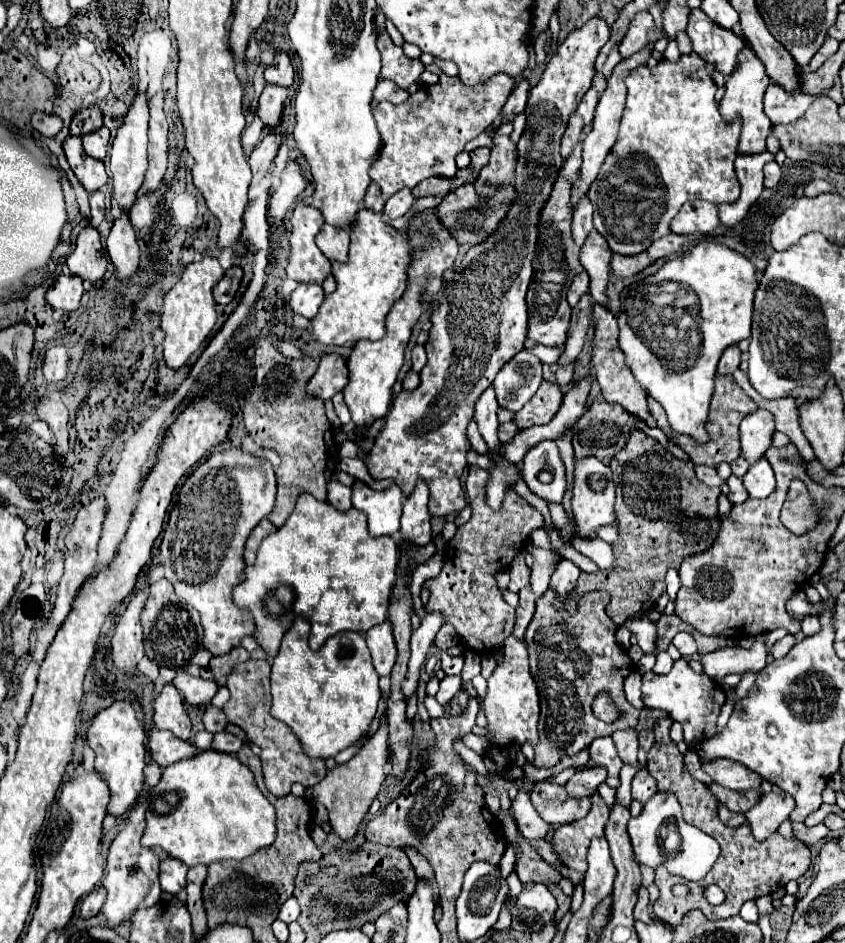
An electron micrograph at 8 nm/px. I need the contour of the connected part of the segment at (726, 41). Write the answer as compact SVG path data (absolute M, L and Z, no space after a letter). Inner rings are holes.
M692 9L686 33L691 39L693 51L704 61L714 63L722 75L730 75L734 67L734 55L744 47L744 39L732 31L718 29L702 9Z

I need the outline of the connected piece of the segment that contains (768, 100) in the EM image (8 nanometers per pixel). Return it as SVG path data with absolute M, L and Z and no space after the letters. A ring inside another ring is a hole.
M772 83L764 95L764 111L772 123L794 123L802 117L802 113L806 113L806 109L814 103L816 97L822 95L790 95L782 87Z

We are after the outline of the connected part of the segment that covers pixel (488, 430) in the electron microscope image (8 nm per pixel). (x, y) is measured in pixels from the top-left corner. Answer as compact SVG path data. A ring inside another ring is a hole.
M488 387L480 395L480 401L476 401L476 415L474 415L474 419L480 427L480 433L488 443L488 449L492 449L492 445L500 445L500 441L496 437L496 425L498 425L496 409L498 409L498 401L496 401L494 387Z

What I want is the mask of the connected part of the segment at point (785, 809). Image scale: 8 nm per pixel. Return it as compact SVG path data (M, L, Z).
M774 791L764 793L760 803L754 805L746 813L746 819L750 823L752 835L758 841L768 839L772 833L776 833L778 825L788 819L792 809L794 809L794 799L788 793L784 793L784 791L780 795L776 795Z

